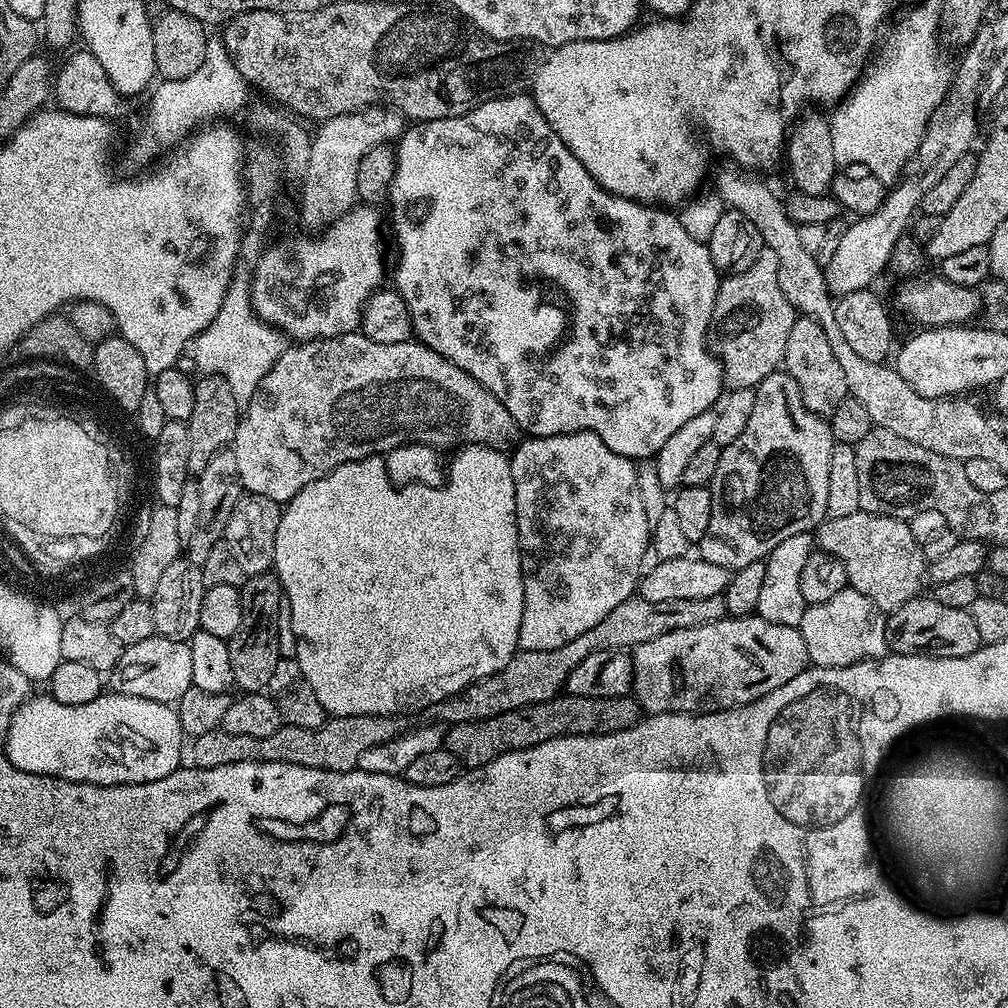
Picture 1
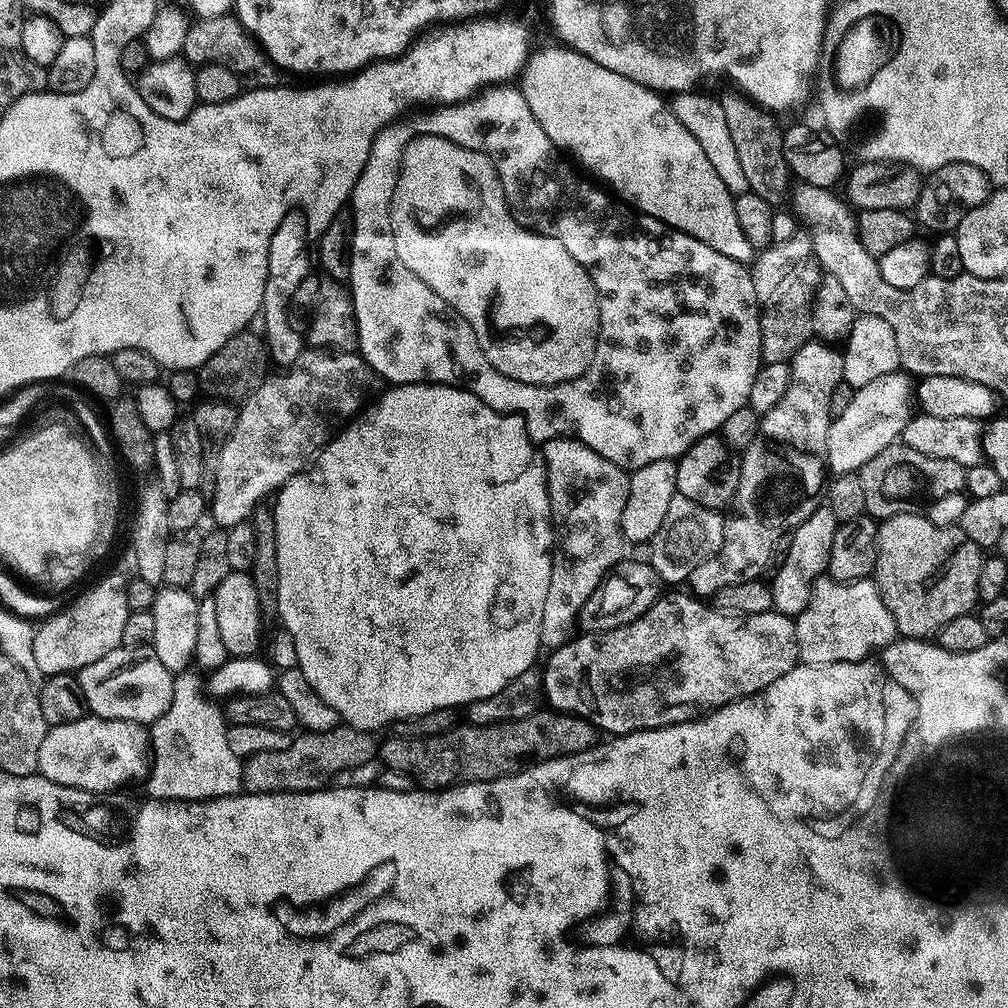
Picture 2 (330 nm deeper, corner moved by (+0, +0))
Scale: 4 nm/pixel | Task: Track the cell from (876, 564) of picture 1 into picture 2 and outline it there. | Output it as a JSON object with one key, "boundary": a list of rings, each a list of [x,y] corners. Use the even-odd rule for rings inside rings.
{"boundary":[[[903,512],[879,521],[878,562],[874,573],[876,589],[886,602],[901,637],[914,640],[935,637],[954,618],[975,613],[980,598],[980,579],[984,569],[985,549],[977,546],[959,526],[934,526],[927,515]]]}

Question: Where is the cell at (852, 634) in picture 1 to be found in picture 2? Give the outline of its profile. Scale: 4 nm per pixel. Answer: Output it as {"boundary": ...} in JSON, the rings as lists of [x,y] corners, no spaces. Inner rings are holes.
{"boundary":[[[831,578],[817,580],[806,610],[795,617],[794,623],[801,664],[867,660],[898,636],[894,618],[871,579],[851,580],[848,584]]]}

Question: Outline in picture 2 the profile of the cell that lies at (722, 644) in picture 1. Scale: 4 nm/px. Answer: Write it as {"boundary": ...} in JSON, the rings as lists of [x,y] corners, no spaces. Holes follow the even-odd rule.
{"boundary":[[[680,590],[673,592],[676,592],[673,596],[661,595],[643,614],[628,624],[605,632],[584,632],[567,640],[561,648],[551,649],[547,653],[548,661],[545,662],[544,668],[542,667],[542,696],[543,699],[548,699],[547,707],[557,712],[565,712],[570,716],[580,716],[584,720],[589,720],[601,733],[608,732],[604,734],[625,736],[628,732],[665,728],[671,724],[681,724],[687,720],[697,719],[714,711],[715,708],[721,708],[730,702],[761,692],[766,686],[770,686],[770,682],[782,678],[790,669],[796,667],[800,655],[798,654],[796,626],[793,617],[784,616],[775,610],[762,614],[750,614],[749,616],[729,616],[727,612],[720,611],[719,608],[703,599],[691,594],[683,596]]]}

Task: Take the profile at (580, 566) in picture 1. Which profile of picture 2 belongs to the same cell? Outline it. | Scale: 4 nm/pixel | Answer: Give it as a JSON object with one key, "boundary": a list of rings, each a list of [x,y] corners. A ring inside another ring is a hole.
{"boundary":[[[556,436],[542,444],[544,465],[548,470],[548,493],[552,503],[552,518],[558,533],[558,547],[552,558],[550,590],[546,590],[546,602],[542,609],[542,634],[540,643],[545,649],[561,648],[567,640],[573,639],[578,628],[580,611],[586,606],[586,598],[604,581],[604,577],[620,563],[625,555],[626,541],[620,523],[622,510],[626,510],[629,473],[606,462],[602,454],[594,454],[590,446],[567,436]]]}

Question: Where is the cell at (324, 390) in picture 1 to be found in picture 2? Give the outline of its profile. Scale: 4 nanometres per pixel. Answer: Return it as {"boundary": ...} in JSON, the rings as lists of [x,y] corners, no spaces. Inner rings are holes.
{"boundary":[[[316,350],[311,354],[301,355],[300,359],[292,365],[291,369],[285,371],[284,376],[269,375],[260,387],[254,389],[249,396],[239,405],[236,421],[234,422],[234,430],[230,434],[230,438],[222,446],[220,457],[218,458],[218,466],[216,467],[216,485],[210,494],[210,516],[217,520],[221,529],[227,530],[233,528],[236,524],[245,523],[251,517],[252,512],[261,503],[263,496],[271,497],[279,488],[286,483],[291,476],[297,476],[299,472],[304,471],[309,464],[312,463],[317,452],[328,443],[334,430],[341,427],[342,422],[348,422],[353,419],[365,407],[366,401],[369,399],[368,391],[372,388],[372,380],[374,381],[374,373],[369,368],[368,363],[364,361],[363,356],[355,351],[338,352],[335,350],[324,351]]]}

